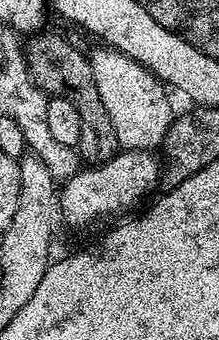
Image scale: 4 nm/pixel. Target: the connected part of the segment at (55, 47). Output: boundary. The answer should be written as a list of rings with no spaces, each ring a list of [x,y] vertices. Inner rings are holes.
[[[43,30],[25,41],[26,65],[30,76],[44,90],[54,88],[54,96],[62,96],[76,106],[80,113],[80,138],[76,149],[79,157],[90,166],[106,163],[119,153],[120,145],[116,130],[112,130],[112,118],[108,118],[108,110],[104,110],[100,90],[96,90],[96,78],[92,74],[87,53],[73,48],[64,37],[50,31]]]

